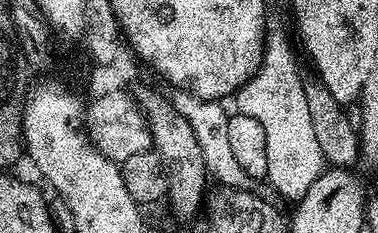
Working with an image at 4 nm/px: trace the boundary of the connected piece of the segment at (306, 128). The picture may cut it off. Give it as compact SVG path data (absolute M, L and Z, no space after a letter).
M270 16L265 23L265 50L261 56L261 65L248 81L237 90L235 94L235 102L237 101L237 106L235 106L236 112L242 113L243 115L251 115L251 119L256 119L256 121L262 125L263 132L267 135L267 181L268 184L273 184L274 189L283 197L286 197L290 203L296 203L301 200L303 195L307 195L307 187L311 187L311 183L315 183L315 179L320 177L323 170L326 168L327 162L325 156L321 153L321 148L319 147L319 139L315 139L315 123L311 123L311 111L307 111L307 95L305 94L306 82L301 81L301 73L297 70L297 57L293 54L293 49L289 46L289 41L285 38L285 29L281 26L281 21L277 17Z

